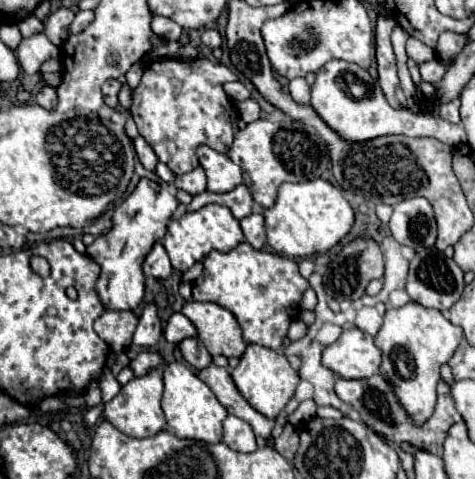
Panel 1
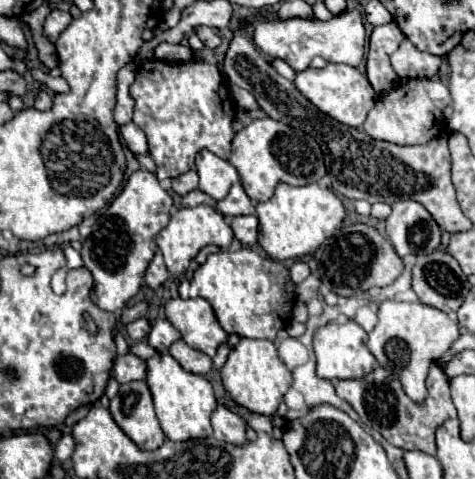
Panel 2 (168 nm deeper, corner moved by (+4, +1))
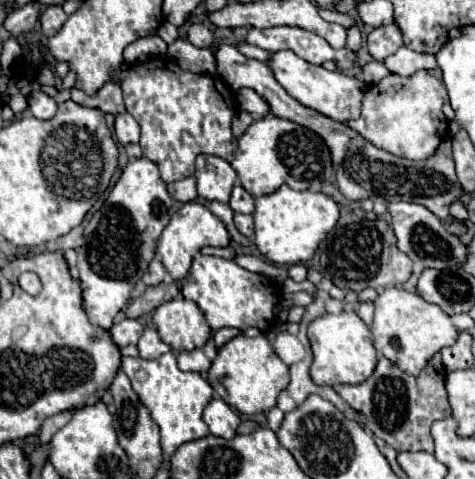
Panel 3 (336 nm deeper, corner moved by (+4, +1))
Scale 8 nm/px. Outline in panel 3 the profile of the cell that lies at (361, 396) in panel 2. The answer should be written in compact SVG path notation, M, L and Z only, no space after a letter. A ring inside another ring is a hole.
M435 354L429 364L423 368L421 376L409 376L401 372L387 358L379 358L375 372L361 384L335 384L335 392L359 414L365 416L365 426L397 452L433 452L433 438L429 428L435 420L449 418L451 406L447 402L445 390L445 372L443 372L441 354Z

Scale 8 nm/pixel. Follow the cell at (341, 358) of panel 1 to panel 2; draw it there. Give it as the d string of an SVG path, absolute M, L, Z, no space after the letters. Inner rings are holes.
M347 320L345 324L329 322L317 328L313 334L313 348L317 356L317 376L325 380L363 378L377 364L375 356L367 350L367 332L355 320Z

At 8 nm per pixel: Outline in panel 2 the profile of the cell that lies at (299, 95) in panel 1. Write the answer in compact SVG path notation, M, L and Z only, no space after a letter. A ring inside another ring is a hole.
M273 58L273 60L271 60L271 66L273 66L281 76L285 76L287 80L293 80L293 78L295 78L293 68L291 68L285 60L281 60L281 58Z

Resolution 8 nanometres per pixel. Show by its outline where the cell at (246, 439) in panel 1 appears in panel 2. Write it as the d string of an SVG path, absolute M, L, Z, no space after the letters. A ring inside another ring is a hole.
M217 406L215 412L211 414L211 424L213 424L213 432L215 438L221 442L231 442L231 444L245 444L247 436L245 436L245 420L231 412L225 406Z

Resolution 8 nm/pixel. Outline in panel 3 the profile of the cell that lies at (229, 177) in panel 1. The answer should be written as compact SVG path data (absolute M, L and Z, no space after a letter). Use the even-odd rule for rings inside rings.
M199 154L195 162L195 178L197 178L197 194L203 200L229 202L231 190L237 182L237 174L231 164L219 156Z

